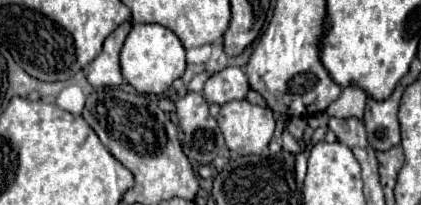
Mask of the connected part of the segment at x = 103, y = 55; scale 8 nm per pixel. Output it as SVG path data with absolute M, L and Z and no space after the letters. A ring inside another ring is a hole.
M125 21L119 25L103 43L103 51L89 63L87 79L93 87L111 87L121 85L121 67L119 67L119 51L127 33L131 31L131 23Z

